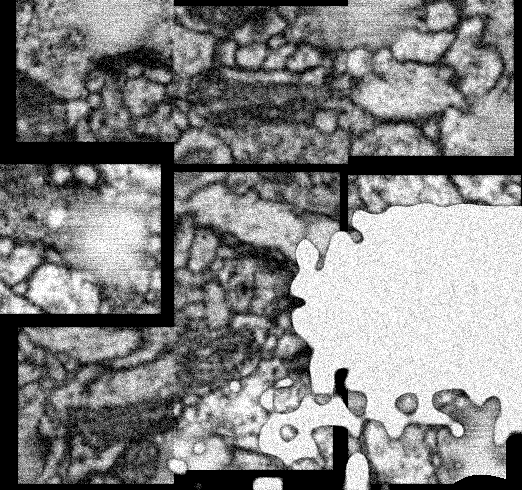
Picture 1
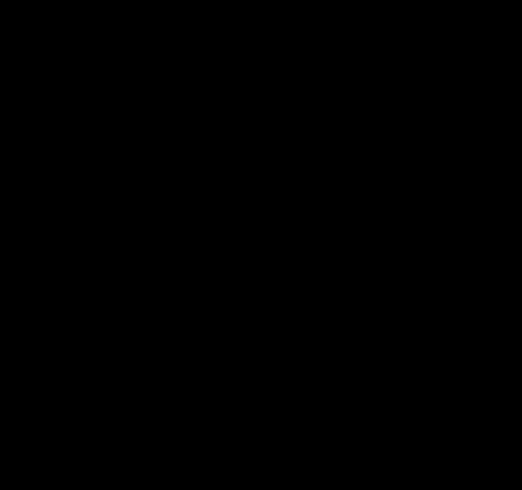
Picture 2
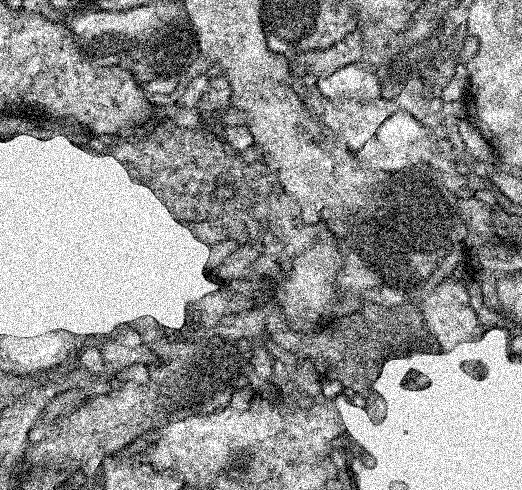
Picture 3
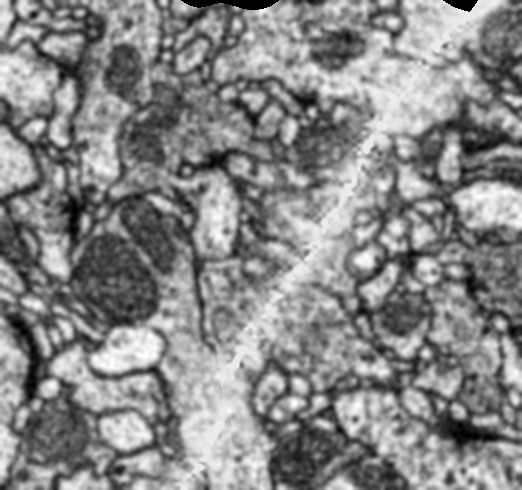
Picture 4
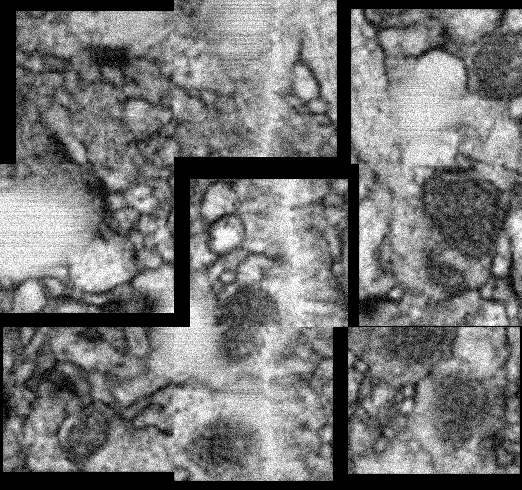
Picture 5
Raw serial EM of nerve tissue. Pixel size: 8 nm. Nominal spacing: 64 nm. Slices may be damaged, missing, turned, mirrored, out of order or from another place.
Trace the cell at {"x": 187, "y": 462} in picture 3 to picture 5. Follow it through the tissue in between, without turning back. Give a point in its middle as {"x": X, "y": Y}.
{"x": 228, "y": 441}

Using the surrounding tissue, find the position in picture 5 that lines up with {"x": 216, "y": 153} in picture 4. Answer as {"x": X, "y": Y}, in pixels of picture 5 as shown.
{"x": 364, "y": 313}

